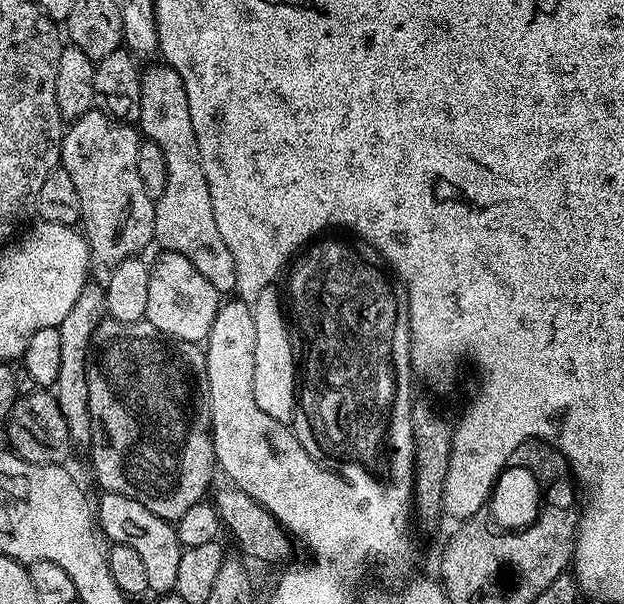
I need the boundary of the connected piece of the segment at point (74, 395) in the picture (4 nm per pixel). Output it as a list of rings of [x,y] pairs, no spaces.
[[[95,283],[89,284],[82,291],[82,295],[78,297],[78,303],[74,303],[74,307],[70,309],[70,315],[66,315],[66,319],[62,319],[62,323],[58,327],[60,330],[60,338],[62,339],[62,364],[58,366],[58,379],[54,386],[56,394],[56,402],[58,407],[62,407],[62,419],[66,419],[66,427],[72,436],[73,446],[84,447],[92,444],[92,416],[90,415],[90,383],[88,382],[88,350],[92,348],[92,336],[94,331],[106,319],[108,308],[106,307],[106,295],[103,288]]]

